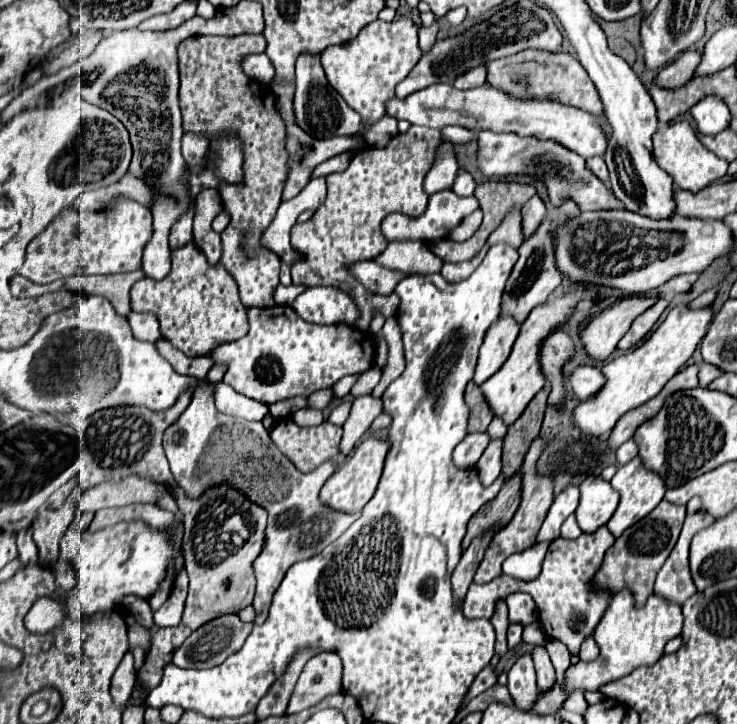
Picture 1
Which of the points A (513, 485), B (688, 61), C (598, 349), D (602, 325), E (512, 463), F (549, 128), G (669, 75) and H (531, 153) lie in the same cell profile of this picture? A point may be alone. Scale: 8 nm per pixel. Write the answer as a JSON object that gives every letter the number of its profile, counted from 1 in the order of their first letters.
{"A":1,"B":2,"C":3,"D":3,"E":4,"F":5,"G":2,"H":6}

